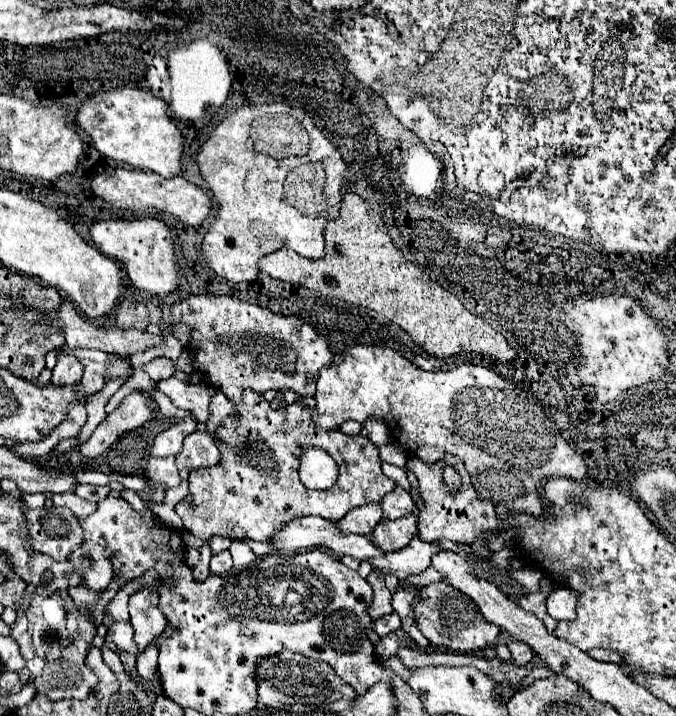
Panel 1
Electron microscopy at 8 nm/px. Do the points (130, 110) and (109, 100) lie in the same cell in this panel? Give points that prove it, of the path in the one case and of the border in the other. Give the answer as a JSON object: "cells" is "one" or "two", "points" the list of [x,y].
{"cells":"one","points":[[111,97]]}

